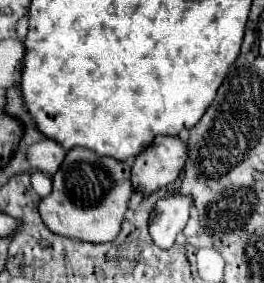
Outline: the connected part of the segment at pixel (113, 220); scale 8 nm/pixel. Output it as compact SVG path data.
M72 148L54 174L52 192L40 202L40 216L52 232L84 242L110 242L120 234L128 202L134 194L130 166L110 156L96 156L88 148Z

